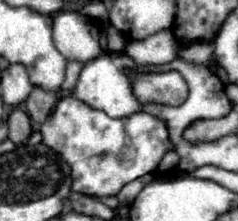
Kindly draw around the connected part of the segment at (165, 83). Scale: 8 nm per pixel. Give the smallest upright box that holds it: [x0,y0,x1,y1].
[126,70,188,106]

